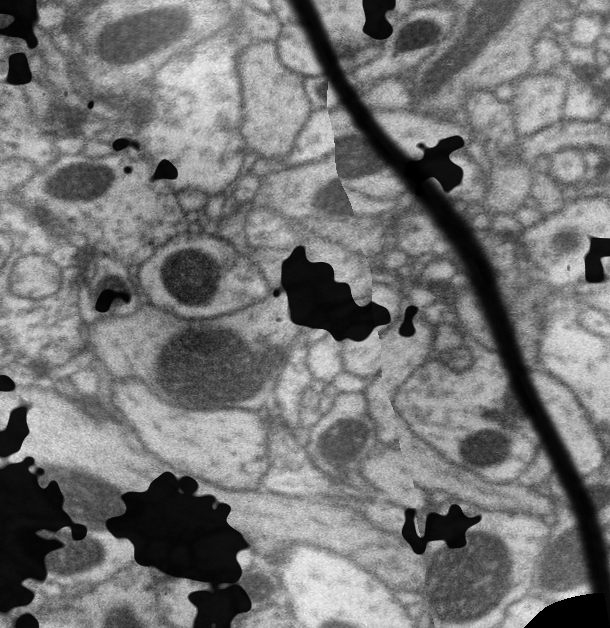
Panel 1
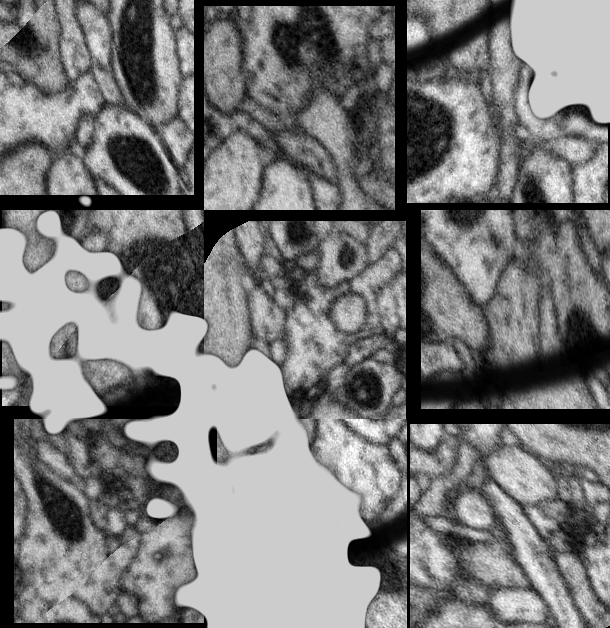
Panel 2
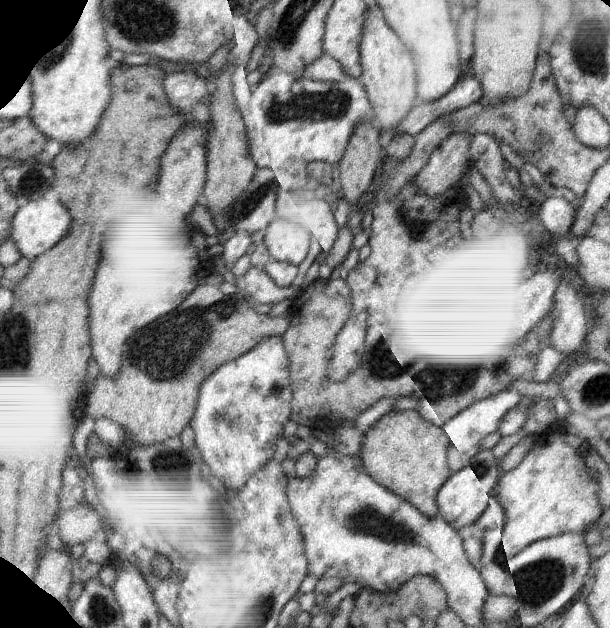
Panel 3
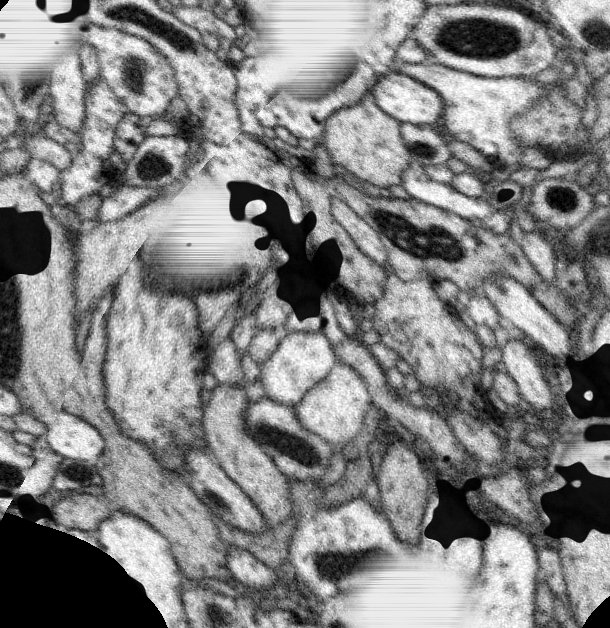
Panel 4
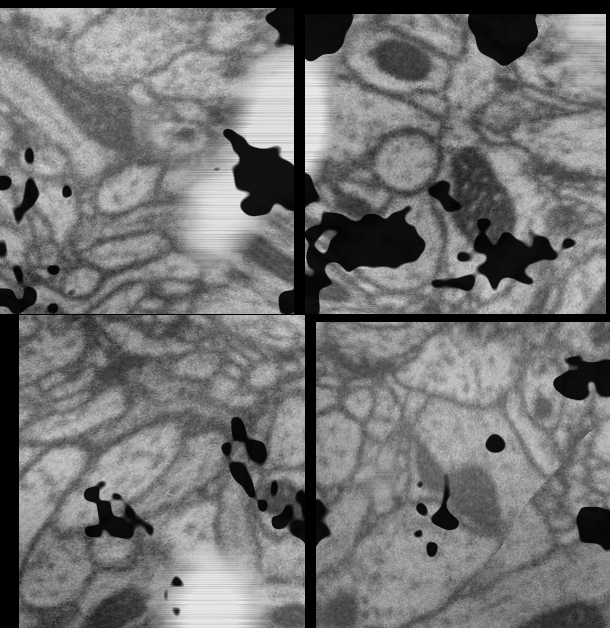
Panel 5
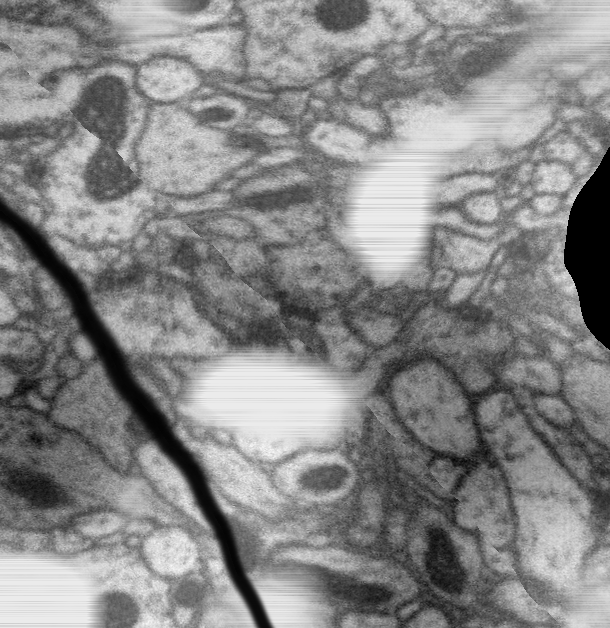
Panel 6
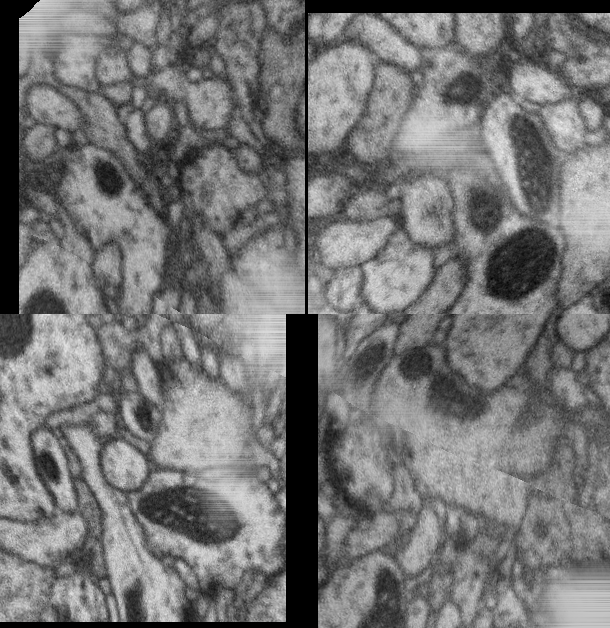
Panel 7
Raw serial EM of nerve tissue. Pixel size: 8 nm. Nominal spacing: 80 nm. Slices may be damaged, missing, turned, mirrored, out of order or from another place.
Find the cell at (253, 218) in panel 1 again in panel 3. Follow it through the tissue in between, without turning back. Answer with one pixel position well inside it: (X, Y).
(241, 403)

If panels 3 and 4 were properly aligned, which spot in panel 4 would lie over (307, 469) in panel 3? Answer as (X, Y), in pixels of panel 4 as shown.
(281, 127)

